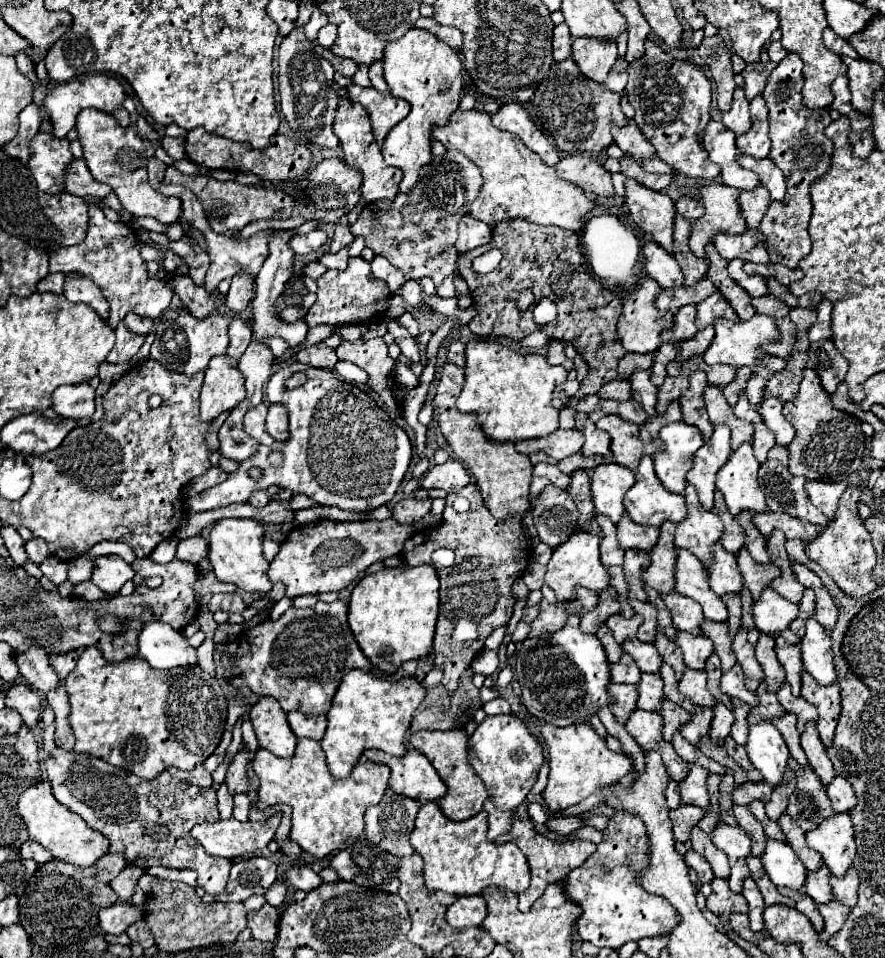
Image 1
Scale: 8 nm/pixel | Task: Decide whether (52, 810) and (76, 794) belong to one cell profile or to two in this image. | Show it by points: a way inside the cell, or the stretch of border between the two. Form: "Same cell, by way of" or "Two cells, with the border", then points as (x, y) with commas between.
Two cells, with the border (48, 780), (52, 785), (55, 799), (59, 803), (65, 805), (73, 813), (80, 815), (91, 829), (99, 831), (108, 839)

